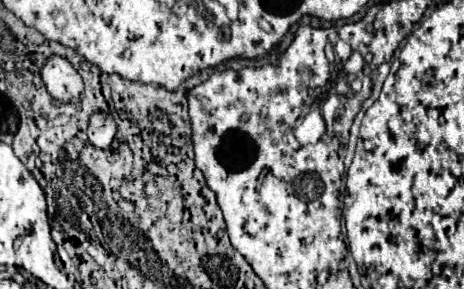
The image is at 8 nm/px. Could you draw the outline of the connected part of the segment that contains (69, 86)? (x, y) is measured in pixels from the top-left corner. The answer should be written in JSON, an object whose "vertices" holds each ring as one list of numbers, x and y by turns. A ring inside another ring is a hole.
{"vertices":[[50,57,44,63,42,81,46,83,48,93,60,103,76,101,82,93,82,77,70,65,70,61,62,57]]}

